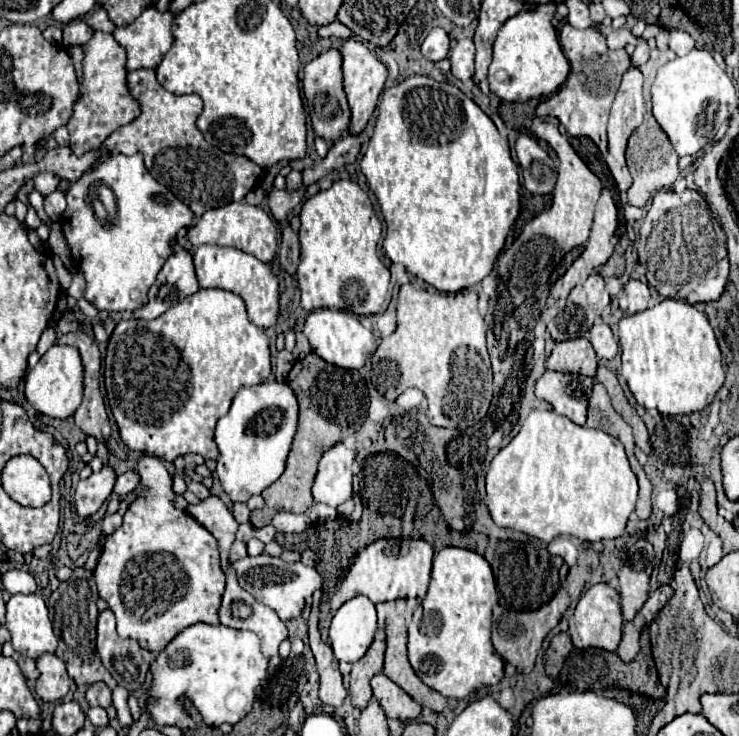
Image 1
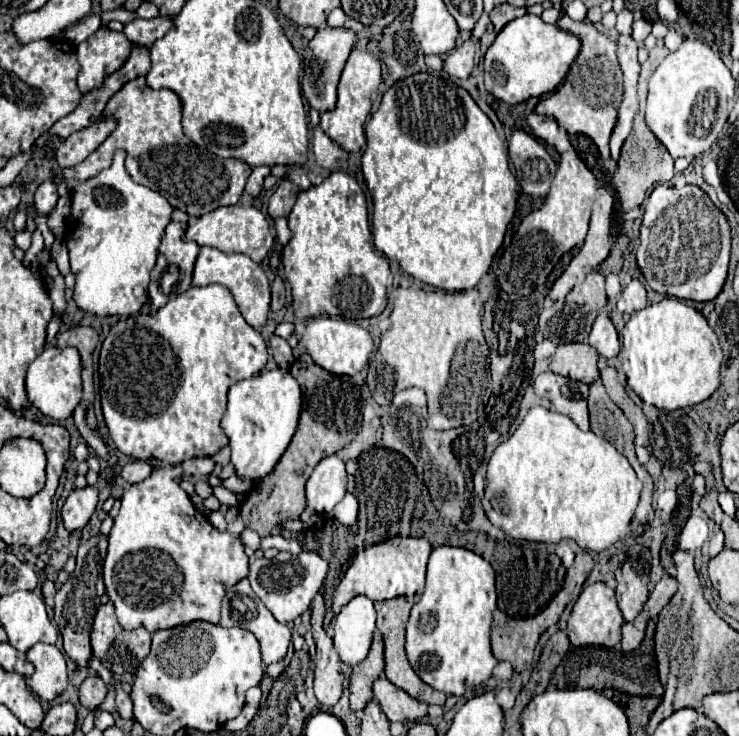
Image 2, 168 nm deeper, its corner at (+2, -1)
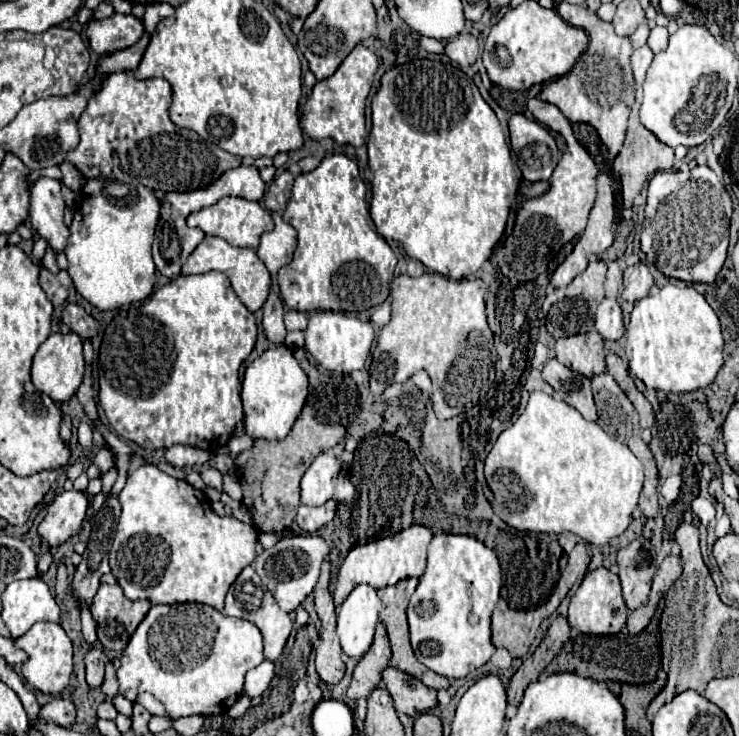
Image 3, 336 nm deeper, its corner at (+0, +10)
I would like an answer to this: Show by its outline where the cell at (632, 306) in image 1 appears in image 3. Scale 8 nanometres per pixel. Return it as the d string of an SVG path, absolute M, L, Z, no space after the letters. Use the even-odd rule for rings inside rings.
M633 265L623 271L623 287L619 297L633 303L647 297L651 287L653 287L653 277L649 269L645 265Z

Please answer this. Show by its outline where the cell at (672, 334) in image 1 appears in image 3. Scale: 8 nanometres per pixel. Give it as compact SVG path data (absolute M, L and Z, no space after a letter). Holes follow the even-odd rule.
M667 283L635 303L627 327L625 355L629 359L629 371L639 377L647 389L687 393L707 387L723 365L719 317L691 285Z

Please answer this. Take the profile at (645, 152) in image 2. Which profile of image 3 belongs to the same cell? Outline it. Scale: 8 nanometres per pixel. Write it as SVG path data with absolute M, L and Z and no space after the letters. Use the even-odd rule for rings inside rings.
M639 99L635 101L635 105L631 107L631 115L629 115L629 127L627 127L627 139L623 143L621 153L615 157L613 163L615 171L621 177L621 185L623 185L623 205L625 209L629 209L633 205L633 199L637 193L641 193L645 181L649 177L653 177L657 171L667 171L673 167L673 149L665 143L661 143L641 121L639 121Z

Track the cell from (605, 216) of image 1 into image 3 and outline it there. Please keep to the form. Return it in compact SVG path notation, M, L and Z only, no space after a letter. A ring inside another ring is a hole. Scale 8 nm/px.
M601 173L597 177L597 199L589 213L589 223L573 247L573 253L563 261L561 271L557 269L557 277L563 279L561 283L567 283L583 271L589 263L589 255L599 255L614 242L613 226L615 224L616 211L612 189L612 179L609 174Z

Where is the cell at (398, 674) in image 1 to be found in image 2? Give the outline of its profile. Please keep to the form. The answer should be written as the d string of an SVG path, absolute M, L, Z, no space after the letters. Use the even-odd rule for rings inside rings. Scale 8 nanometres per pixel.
M399 596L399 598L391 598L391 600L383 600L383 602L377 602L375 608L377 608L377 616L379 618L379 632L383 634L383 640L385 640L385 676L397 684L399 688L405 688L405 692L409 692L409 696L417 696L417 700L421 702L427 702L427 704L445 704L445 694L427 686L415 672L413 668L409 666L407 662L407 656L405 656L405 624L407 624L407 616L409 616L409 610L413 606L413 598L407 598L407 596Z

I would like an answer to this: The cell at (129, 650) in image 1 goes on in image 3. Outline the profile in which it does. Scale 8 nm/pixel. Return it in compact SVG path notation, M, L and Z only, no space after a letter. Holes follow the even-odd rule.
M103 583L91 603L91 615L97 623L97 637L103 649L121 653L149 607L149 601L129 601L119 585Z

